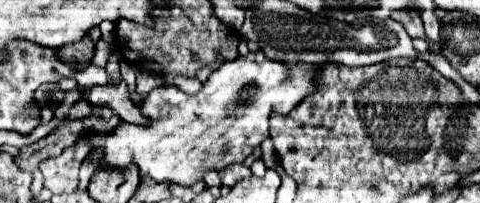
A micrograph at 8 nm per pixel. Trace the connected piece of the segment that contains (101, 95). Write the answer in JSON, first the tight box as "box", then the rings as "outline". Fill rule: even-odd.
{"box":[84,82,146,124],"outline":[[[126,82],[120,84],[104,84],[104,86],[92,86],[84,88],[88,94],[88,102],[94,106],[108,106],[112,108],[124,122],[130,124],[146,124],[146,116],[142,116],[140,106],[134,102],[132,92],[128,90]]]}

